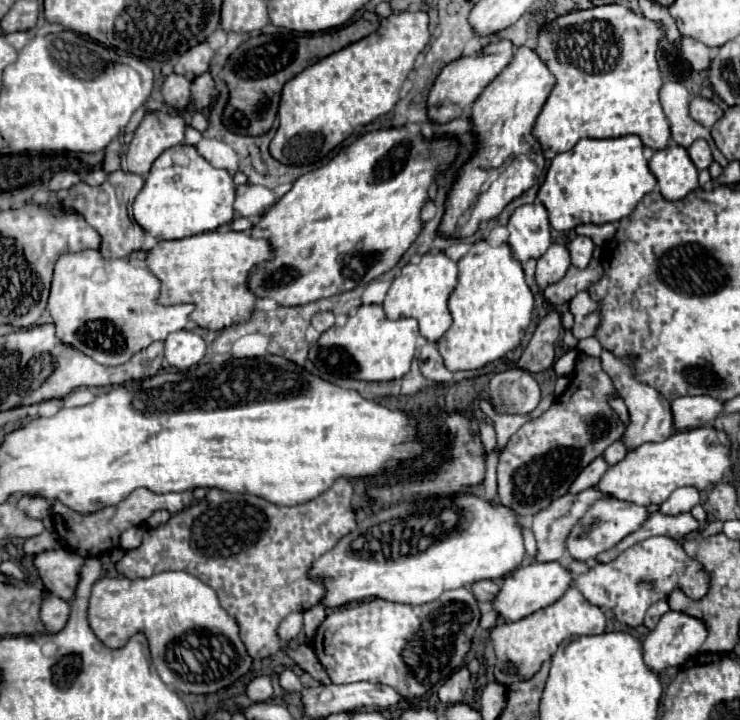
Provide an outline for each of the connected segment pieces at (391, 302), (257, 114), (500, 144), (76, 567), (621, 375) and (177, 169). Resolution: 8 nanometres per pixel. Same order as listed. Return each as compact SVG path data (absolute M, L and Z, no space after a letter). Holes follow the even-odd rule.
M438 253L436 257L424 255L420 263L404 265L400 275L390 283L390 289L382 303L386 317L388 319L414 317L420 325L420 335L436 343L452 325L452 317L448 311L448 297L456 287L456 279L458 279L458 267L444 253Z
M364 13L360 19L338 27L338 29L330 29L326 33L314 33L314 35L300 35L300 33L274 33L274 35L266 35L266 33L258 33L258 35L250 35L248 41L244 41L226 61L226 65L222 67L224 73L224 81L228 85L230 97L228 103L224 107L222 113L222 123L228 131L238 133L238 135L264 135L266 131L270 131L276 113L278 113L278 103L280 103L280 93L286 81L290 81L292 77L296 77L300 71L304 71L306 67L314 65L316 61L344 49L346 45L374 33L380 25L380 19L376 17L376 13Z
M520 47L510 65L474 101L470 125L478 139L476 153L456 171L446 195L446 211L438 233L442 237L470 237L482 221L494 219L512 199L526 193L544 171L544 155L532 135L534 121L554 87L554 75L542 65L532 47ZM482 169L488 177L482 177Z
M58 549L58 551L44 551L38 553L34 559L34 565L40 573L40 579L44 583L44 587L64 599L64 601L72 601L74 593L76 593L76 585L80 581L80 569L84 565L84 557L66 551L66 549Z
M602 351L600 361L602 361L602 369L610 375L616 393L624 399L624 403L628 407L628 413L630 413L630 423L628 423L626 433L624 433L624 445L626 445L626 449L634 451L642 443L664 441L666 437L670 437L674 433L674 421L672 421L670 403L656 389L652 389L650 385L640 383L640 381L634 379L634 373L630 369L628 359L618 359L610 351Z
M192 145L166 149L152 165L142 191L132 203L136 223L162 239L184 239L228 225L234 217L234 181L226 169L212 167Z

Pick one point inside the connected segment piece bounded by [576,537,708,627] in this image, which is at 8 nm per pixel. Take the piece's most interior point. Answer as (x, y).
(647, 572)

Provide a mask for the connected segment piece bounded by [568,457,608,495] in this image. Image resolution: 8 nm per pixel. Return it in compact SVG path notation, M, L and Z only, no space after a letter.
M598 457L598 459L594 459L576 479L574 479L574 483L570 485L570 493L582 493L582 491L586 491L586 489L590 489L590 487L594 487L600 479L602 479L602 475L606 473L606 469L608 469L608 465L606 465L606 461L604 461L604 457Z

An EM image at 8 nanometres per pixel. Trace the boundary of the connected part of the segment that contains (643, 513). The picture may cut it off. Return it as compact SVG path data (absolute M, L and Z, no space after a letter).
M620 499L596 501L586 511L582 521L572 529L572 533L568 537L568 551L578 561L594 559L598 553L612 549L620 539L624 539L634 529L638 529L638 525L642 525L642 521L646 521L646 517L648 517L646 507L640 507L640 505L634 505L634 503L628 503L628 501L620 501Z

